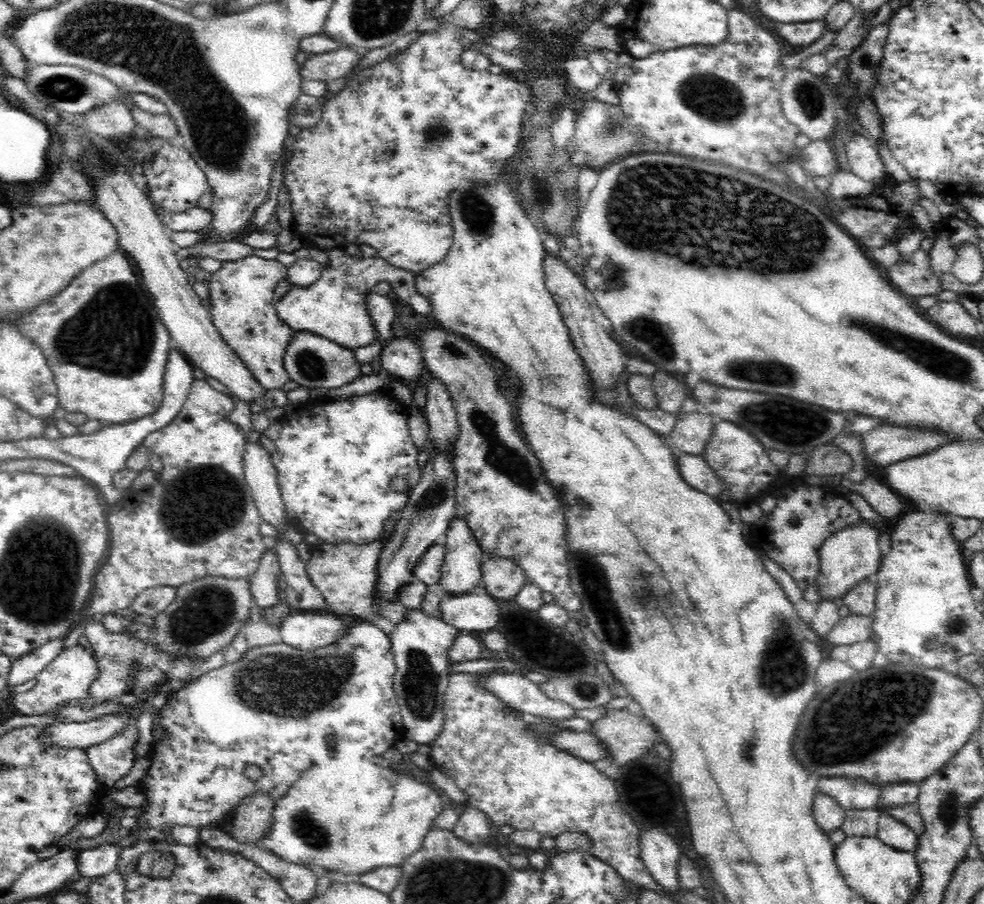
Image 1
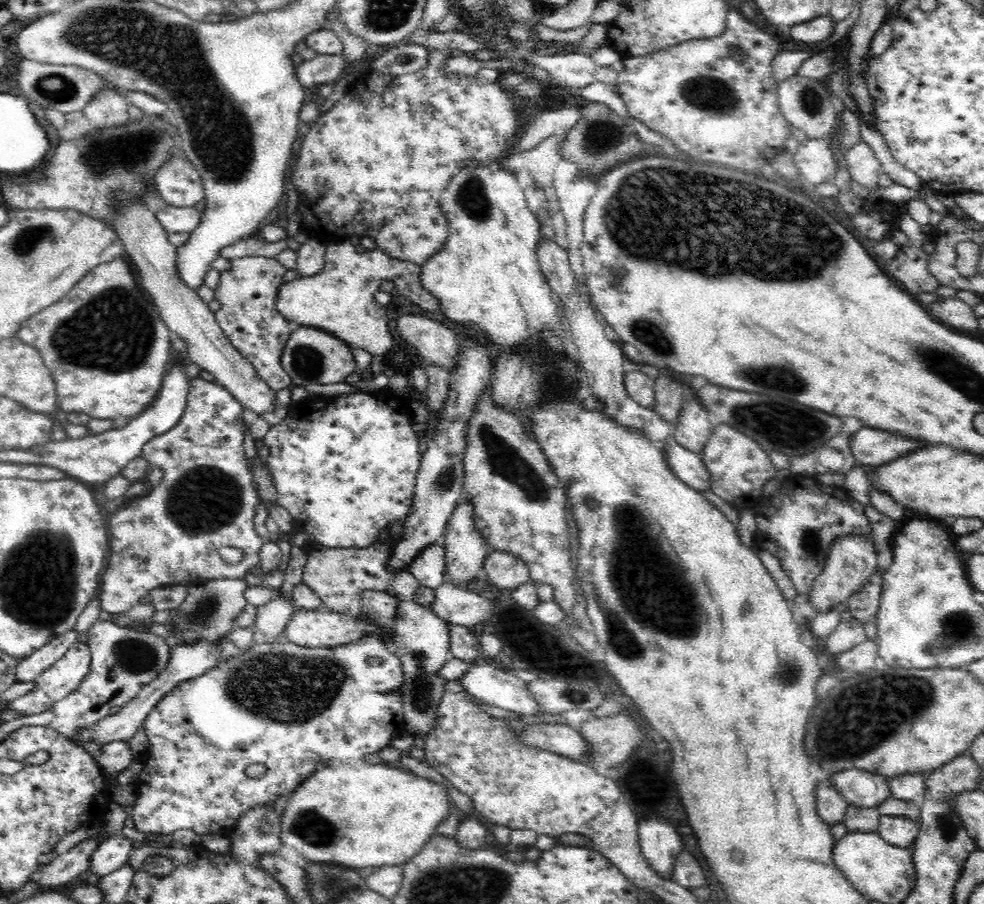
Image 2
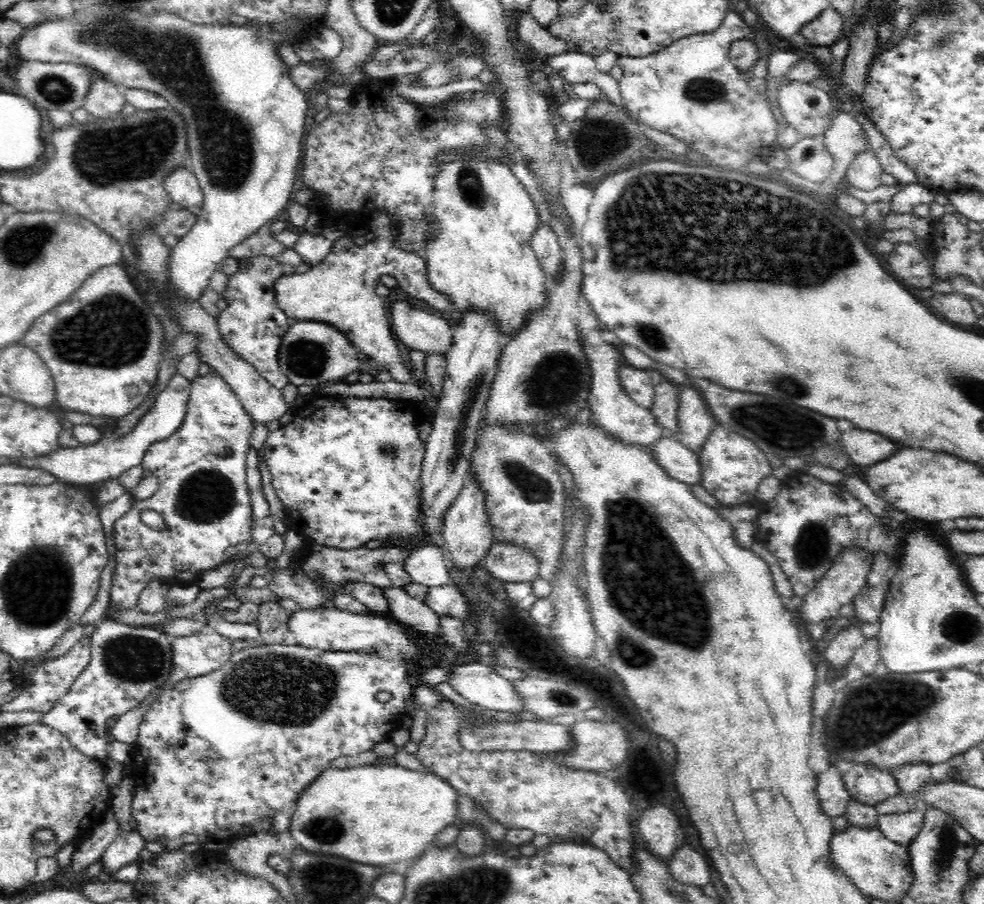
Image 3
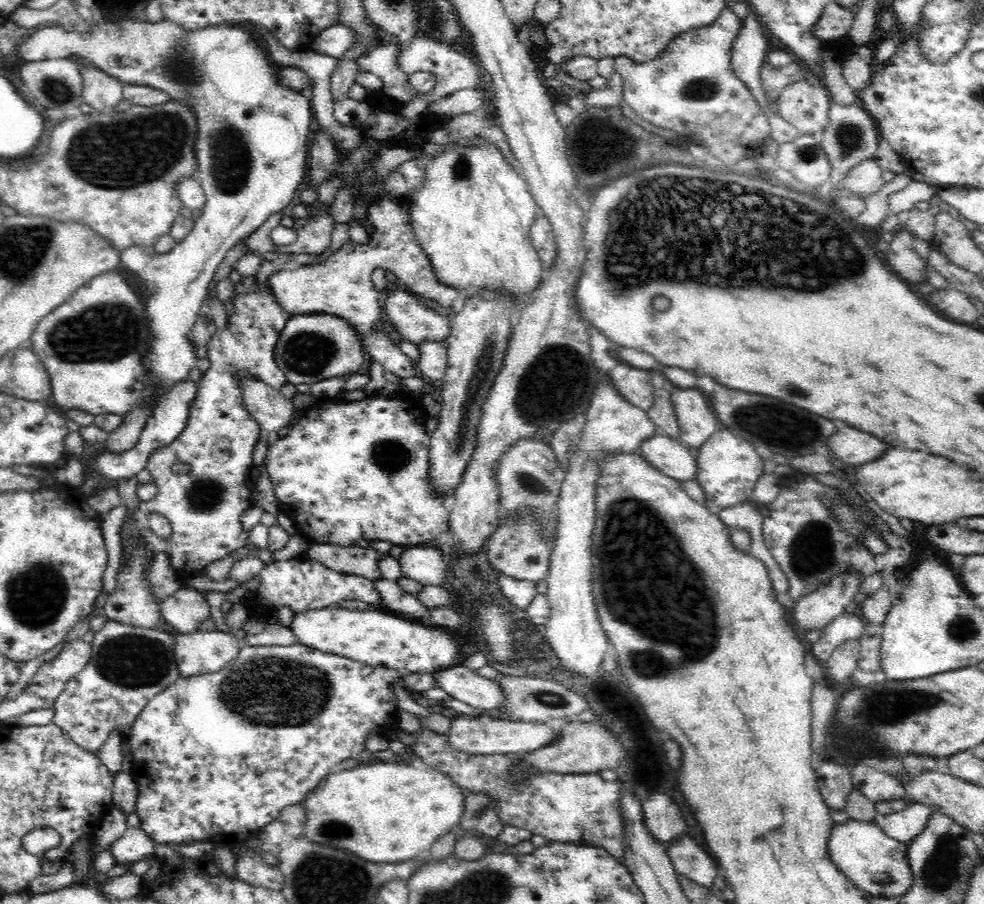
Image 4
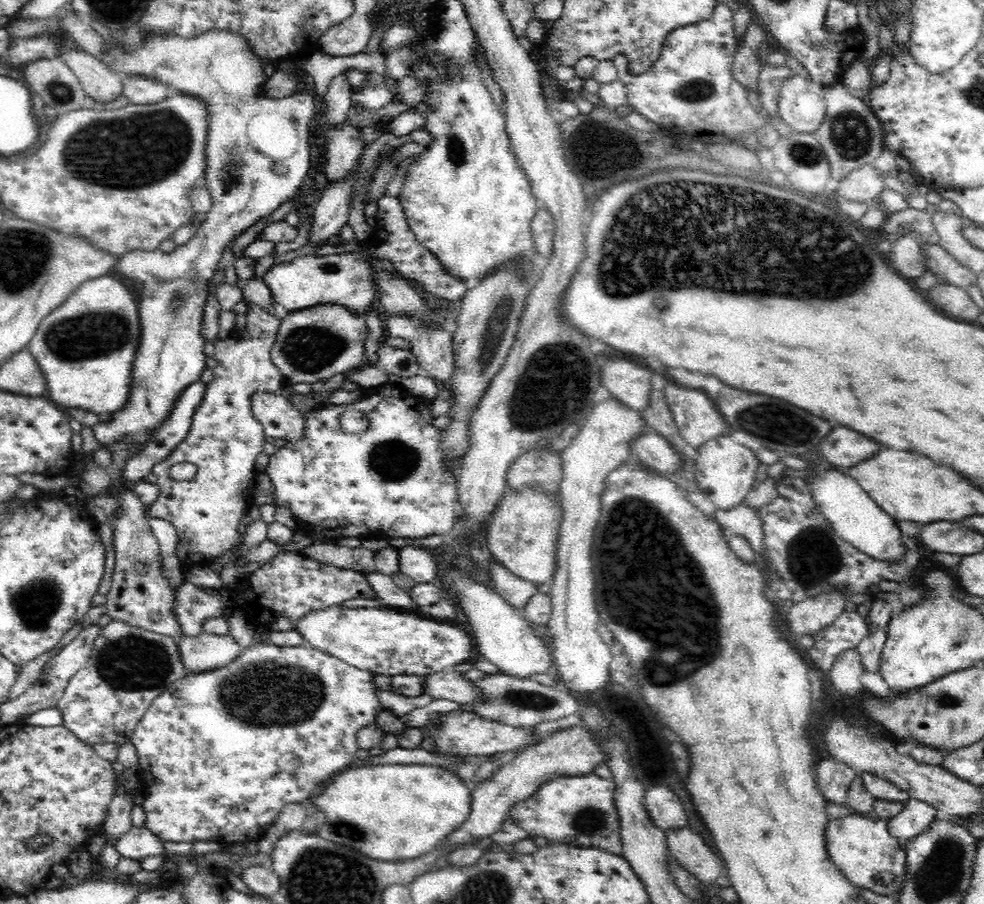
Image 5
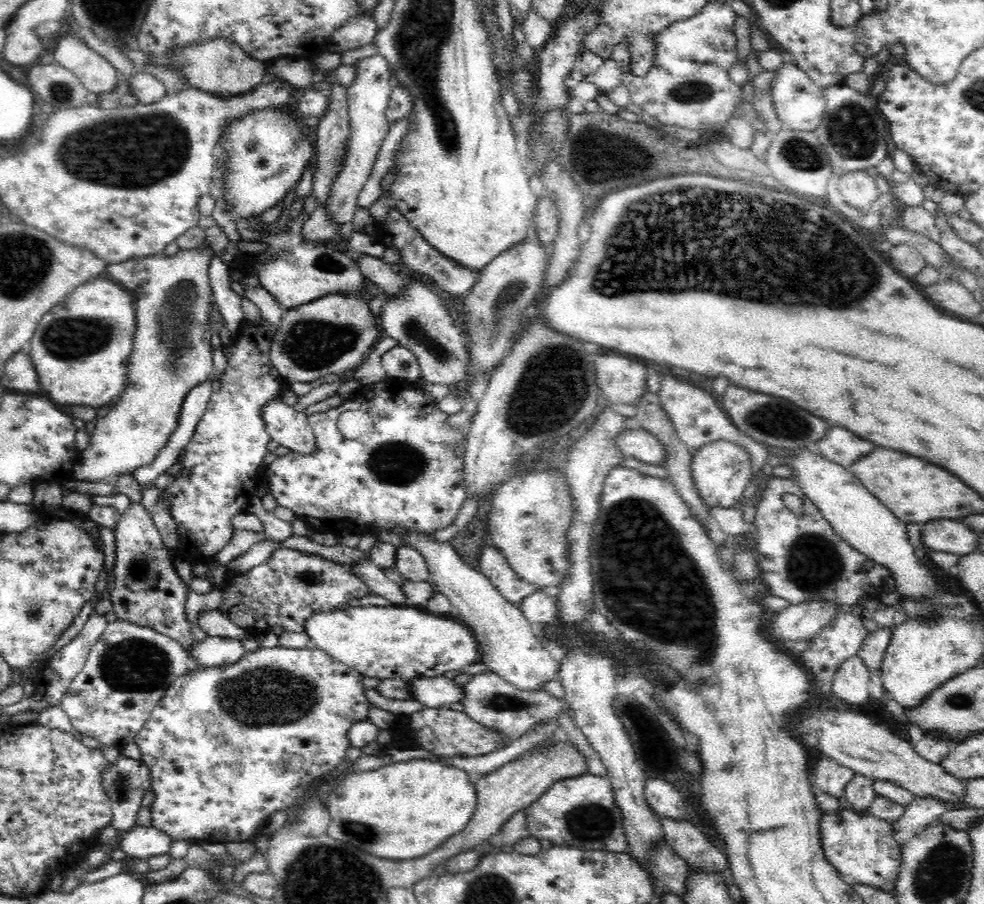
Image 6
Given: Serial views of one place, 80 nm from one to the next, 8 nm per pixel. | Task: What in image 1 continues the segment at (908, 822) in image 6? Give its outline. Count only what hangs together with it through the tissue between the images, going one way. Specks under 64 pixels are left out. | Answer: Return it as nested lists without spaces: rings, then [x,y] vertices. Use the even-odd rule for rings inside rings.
[[[881,814],[878,822],[877,837],[880,841],[898,850],[916,852],[919,836],[914,828],[905,825],[900,819],[893,816]]]

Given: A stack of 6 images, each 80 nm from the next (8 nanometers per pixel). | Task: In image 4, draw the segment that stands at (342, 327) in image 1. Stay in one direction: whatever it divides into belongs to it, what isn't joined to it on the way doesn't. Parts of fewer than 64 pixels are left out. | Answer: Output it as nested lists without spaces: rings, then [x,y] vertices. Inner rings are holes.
[[[390,197],[375,198],[368,210],[375,232],[367,244],[356,244],[350,240],[321,263],[300,265],[296,270],[280,268],[274,271],[268,283],[280,306],[290,316],[330,313],[350,321],[362,339],[362,348],[367,357],[379,362],[386,373],[392,373],[400,379],[411,378],[419,374],[416,364],[402,353],[396,341],[386,335],[390,326],[382,322],[380,317],[383,294],[376,290],[373,282],[374,269],[380,267],[392,271],[410,293],[436,300],[446,308],[452,306],[458,298],[458,289],[444,285],[436,277],[430,257],[417,244],[406,204],[402,205]]]

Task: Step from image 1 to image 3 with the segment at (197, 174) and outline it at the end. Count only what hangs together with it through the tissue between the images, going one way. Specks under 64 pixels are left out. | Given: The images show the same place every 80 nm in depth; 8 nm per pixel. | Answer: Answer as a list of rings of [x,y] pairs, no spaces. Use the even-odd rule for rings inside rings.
[[[184,167],[177,169],[164,179],[164,190],[170,195],[172,202],[182,204],[185,208],[203,205],[203,190],[196,176]]]

